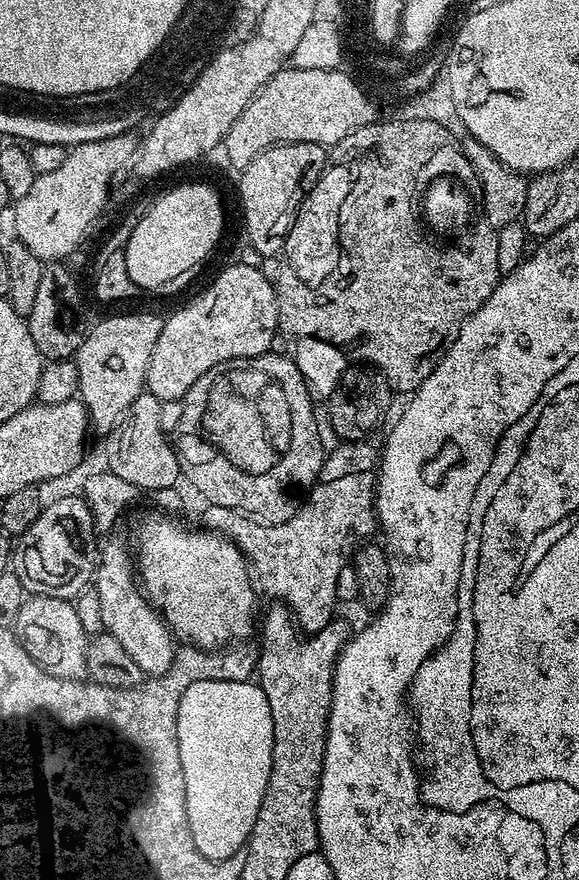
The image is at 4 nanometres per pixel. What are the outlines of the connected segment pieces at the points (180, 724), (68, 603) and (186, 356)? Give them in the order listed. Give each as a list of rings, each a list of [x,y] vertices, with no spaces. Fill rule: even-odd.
[[[251,679],[196,681],[186,686],[178,702],[176,750],[180,759],[180,783],[184,785],[184,810],[188,833],[198,854],[208,859],[228,859],[248,843],[258,806],[268,785],[274,746],[274,722],[259,683]]]
[[[29,595],[14,621],[15,635],[32,661],[59,680],[82,680],[88,676],[86,646],[90,636],[84,633],[84,620],[76,606],[71,600]]]
[[[232,262],[212,280],[212,285],[205,292],[200,292],[189,304],[184,304],[169,320],[160,325],[158,342],[154,342],[154,354],[150,354],[150,364],[144,379],[147,391],[157,396],[162,402],[179,401],[214,366],[227,360],[249,361],[265,355],[278,332],[278,301],[273,281],[263,276],[261,269],[254,265]]]

